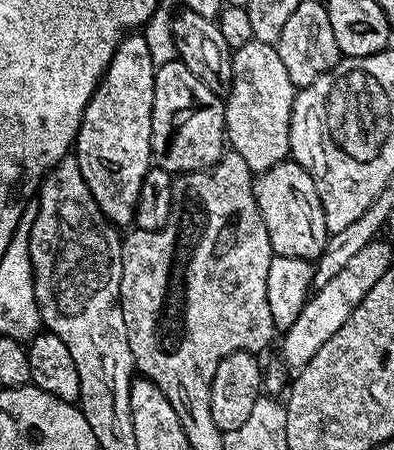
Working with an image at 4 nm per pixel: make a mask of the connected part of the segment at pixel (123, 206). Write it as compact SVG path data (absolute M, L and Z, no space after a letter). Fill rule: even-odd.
M144 36L122 37L105 75L83 112L75 143L79 172L91 188L95 204L108 222L122 224L133 218L145 173L151 167L151 108L149 66L153 63Z

